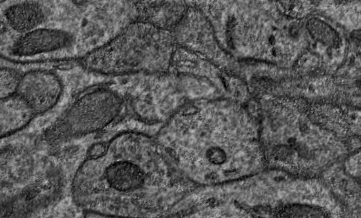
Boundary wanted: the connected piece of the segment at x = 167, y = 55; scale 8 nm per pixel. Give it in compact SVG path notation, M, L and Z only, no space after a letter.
M137 20L111 42L89 53L81 62L90 70L106 74L137 71L163 73L171 70L171 57L175 47L171 29L159 28L149 22Z

